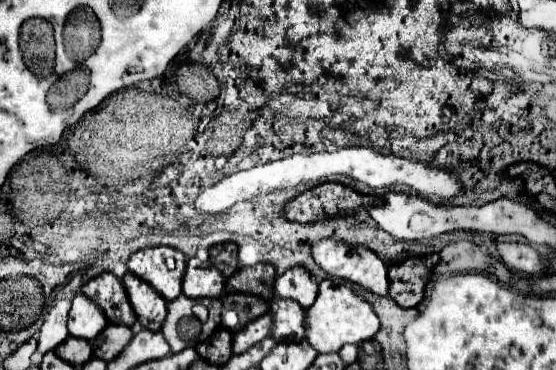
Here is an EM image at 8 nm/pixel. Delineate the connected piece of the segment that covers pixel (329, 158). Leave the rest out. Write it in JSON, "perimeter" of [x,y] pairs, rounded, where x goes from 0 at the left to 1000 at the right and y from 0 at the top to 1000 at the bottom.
{"perimeter":[[[615,400],[601,411],[561,411],[561,416],[525,416],[511,432],[482,438],[475,449],[460,449],[450,459],[421,465],[406,481],[399,481],[392,497],[378,503],[371,519],[363,519],[353,541],[353,562],[360,573],[388,578],[403,573],[406,562],[421,557],[424,546],[453,541],[468,524],[482,524],[493,514],[507,508],[525,508],[525,503],[547,503],[547,497],[576,497],[590,486],[594,476],[626,476],[640,492],[651,492],[680,519],[698,519],[698,514],[730,514],[730,519],[748,519],[759,530],[791,530],[799,541],[820,530],[827,519],[827,486],[817,470],[806,470],[799,459],[773,454],[759,438],[745,438],[737,427],[719,427],[705,416],[683,416],[669,400]]]}

